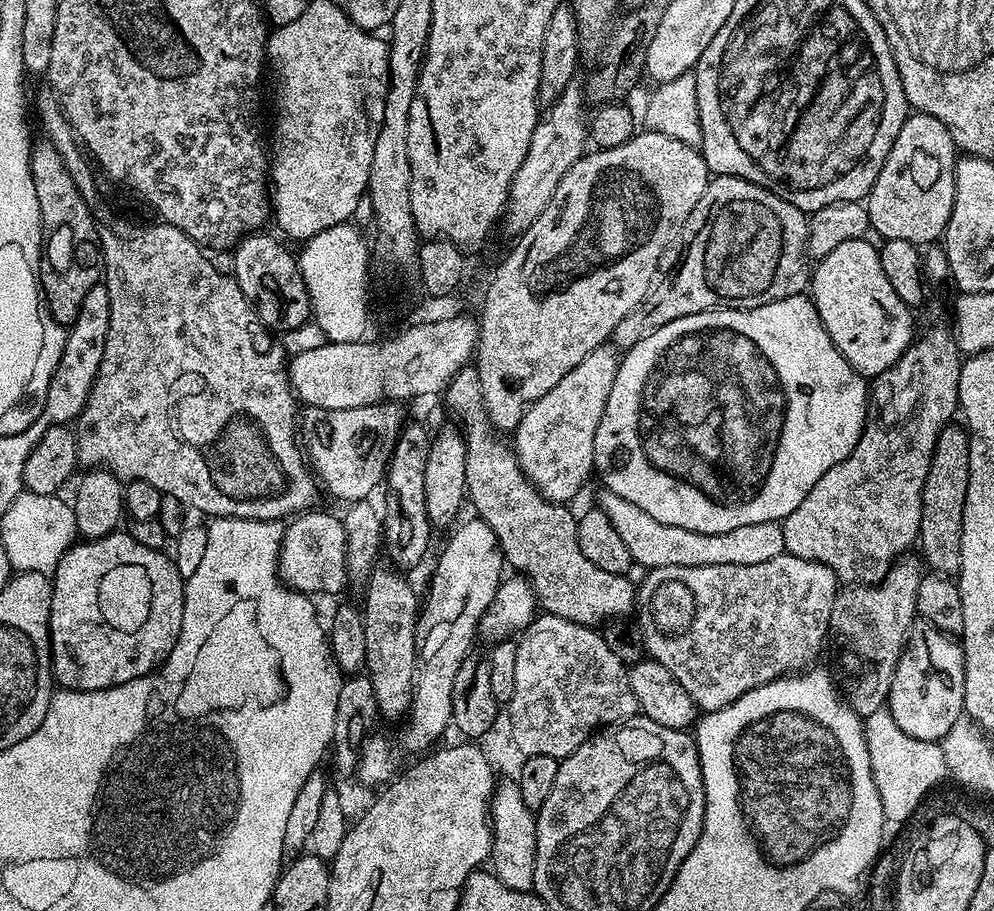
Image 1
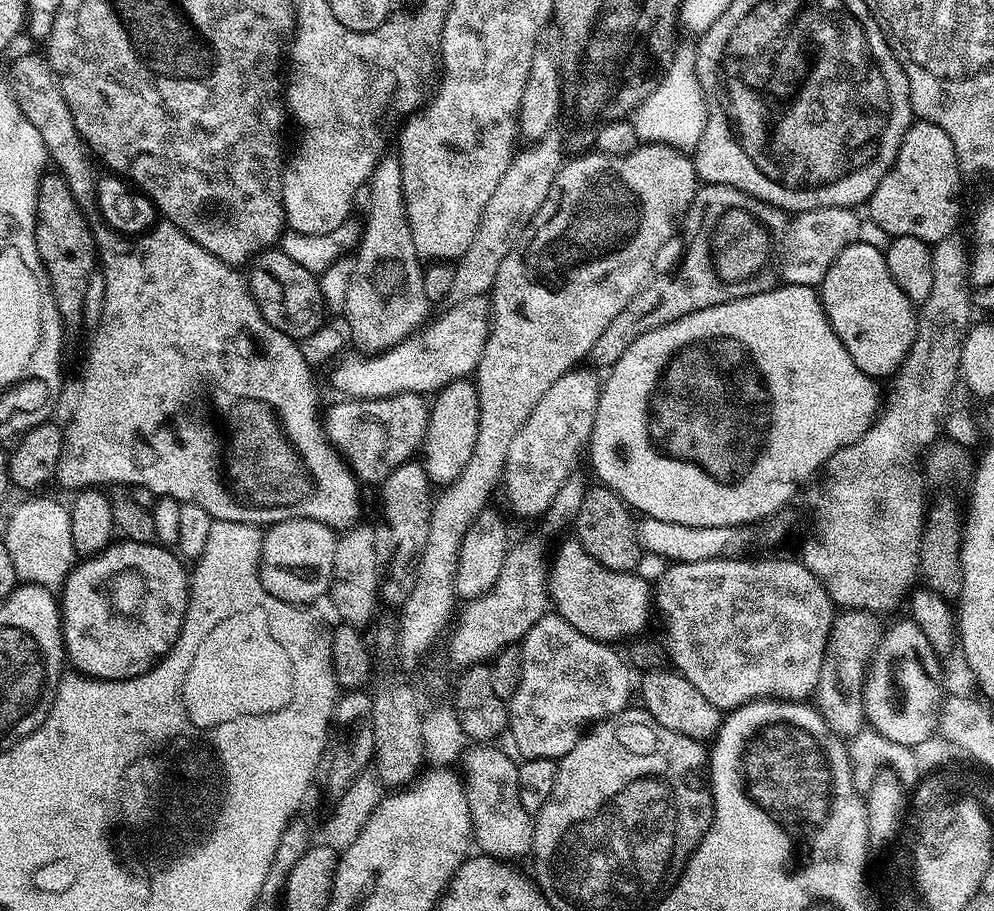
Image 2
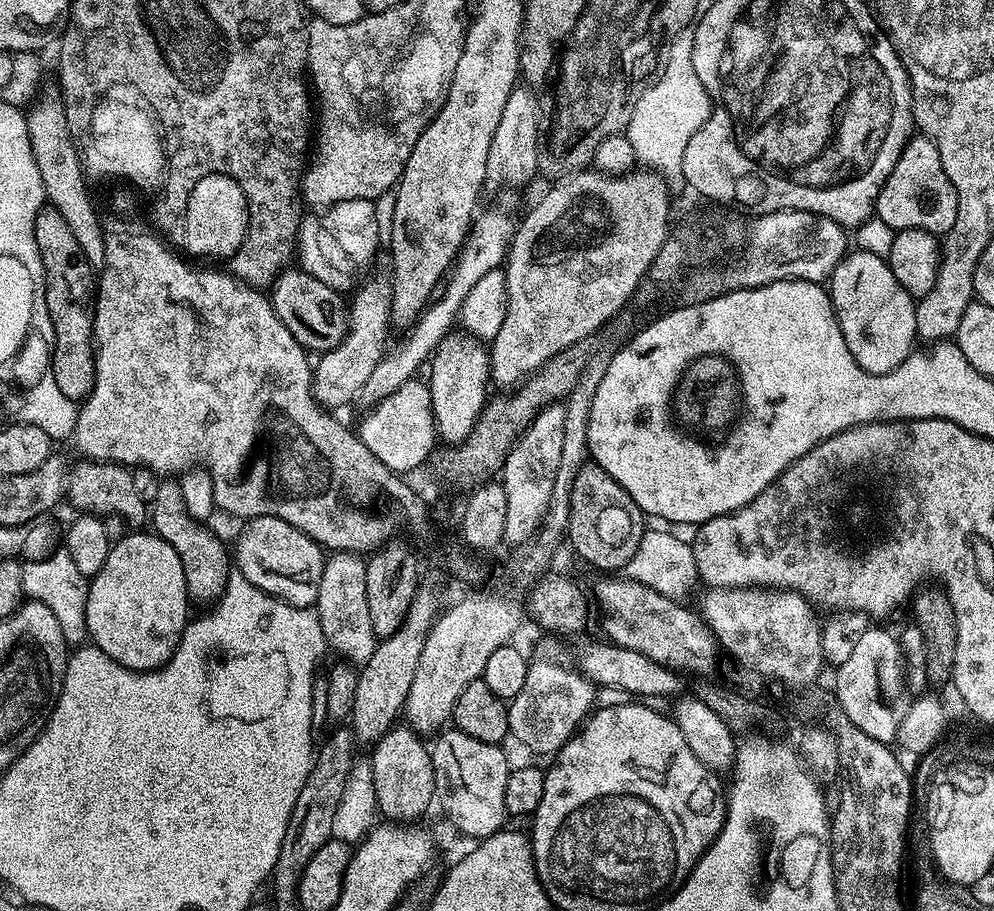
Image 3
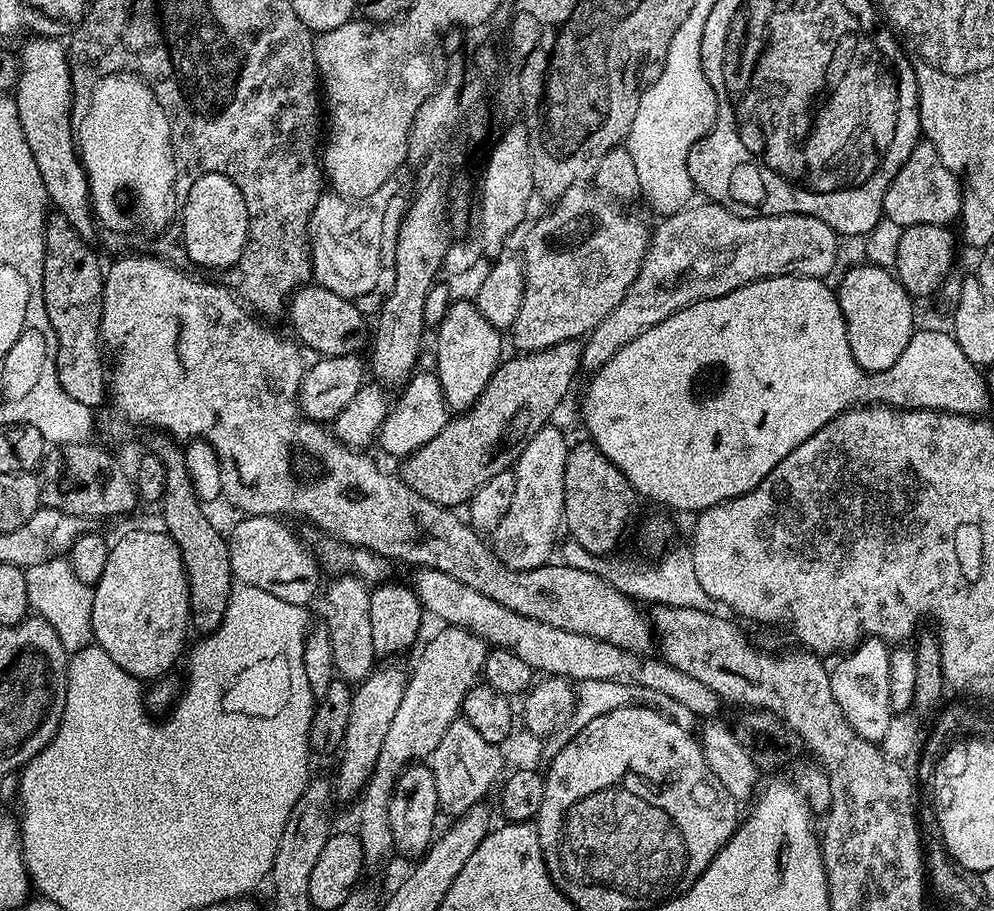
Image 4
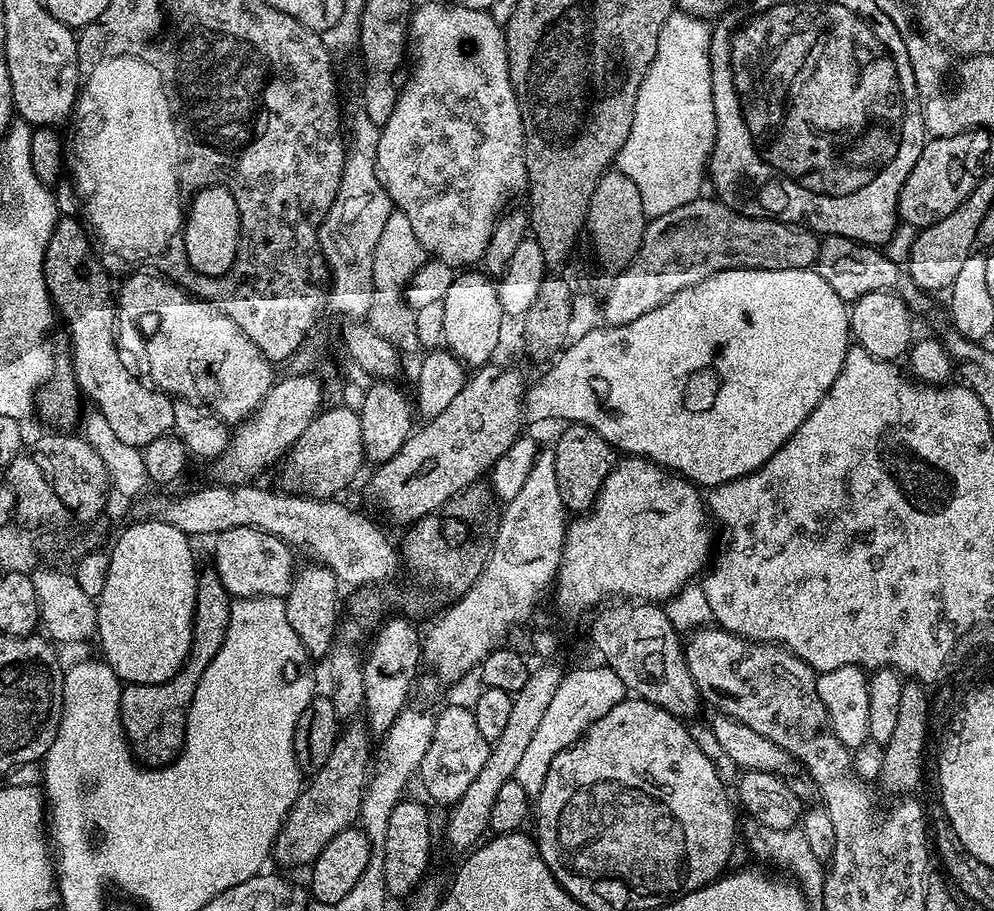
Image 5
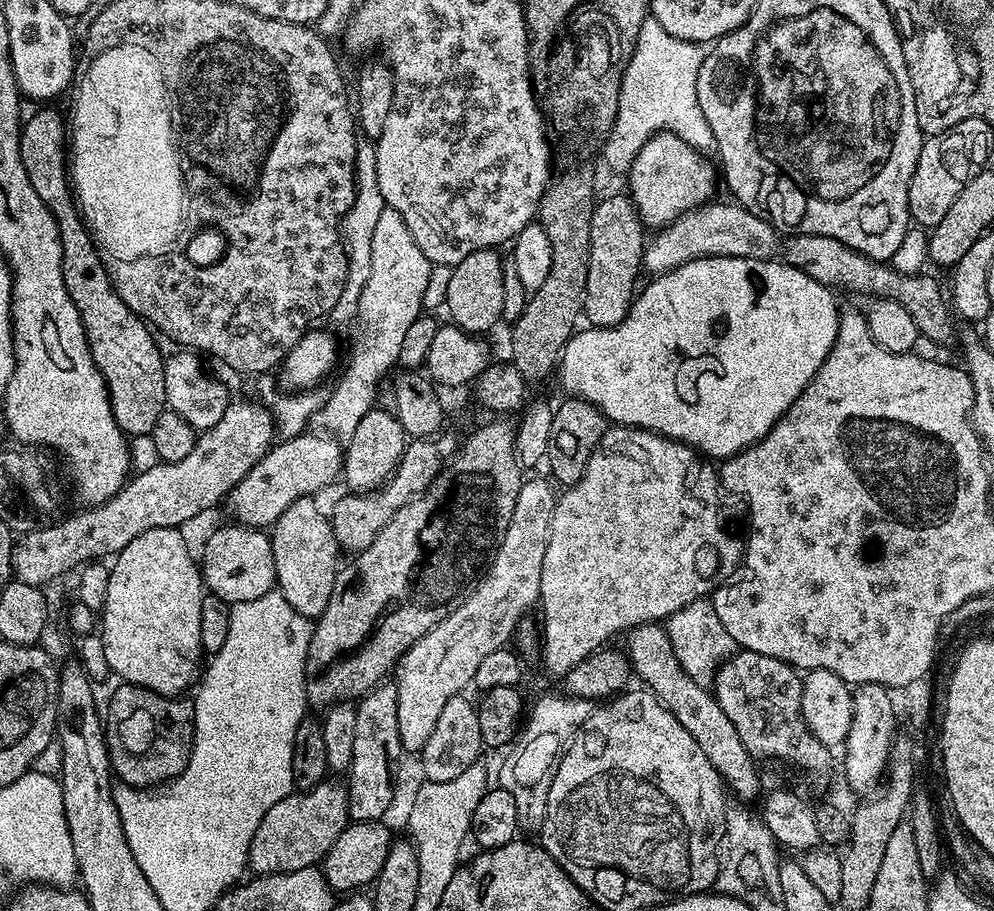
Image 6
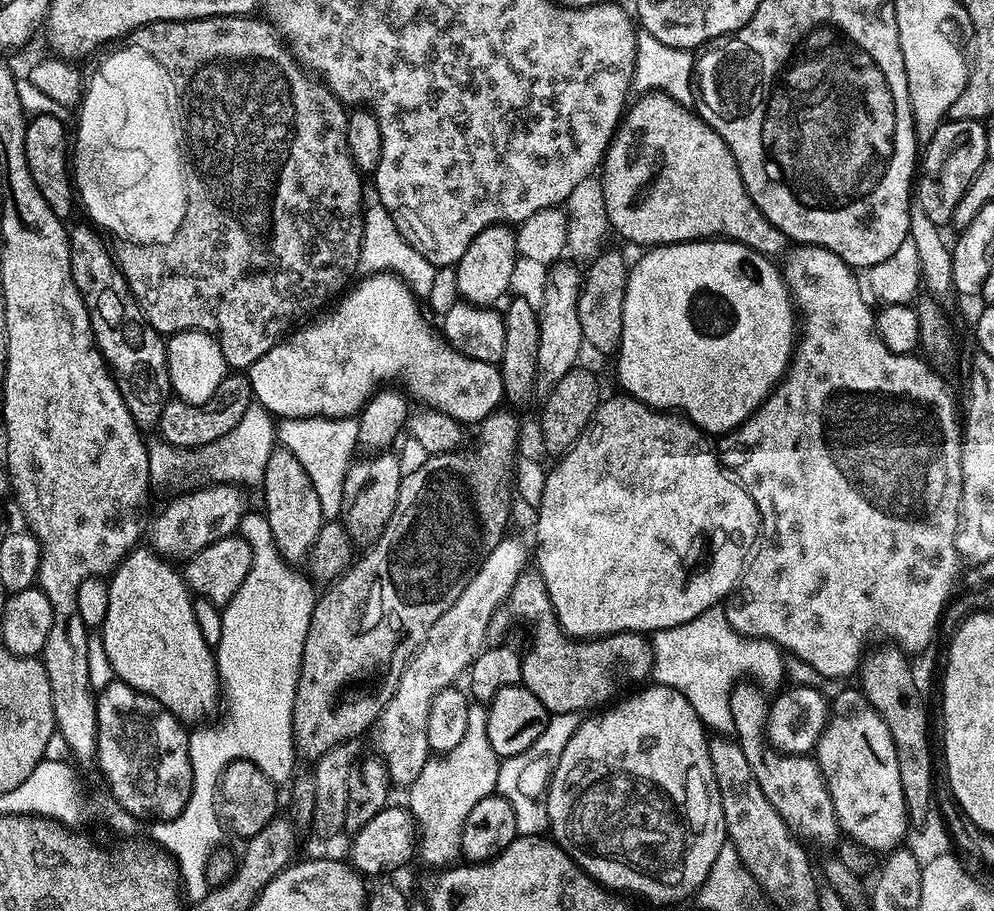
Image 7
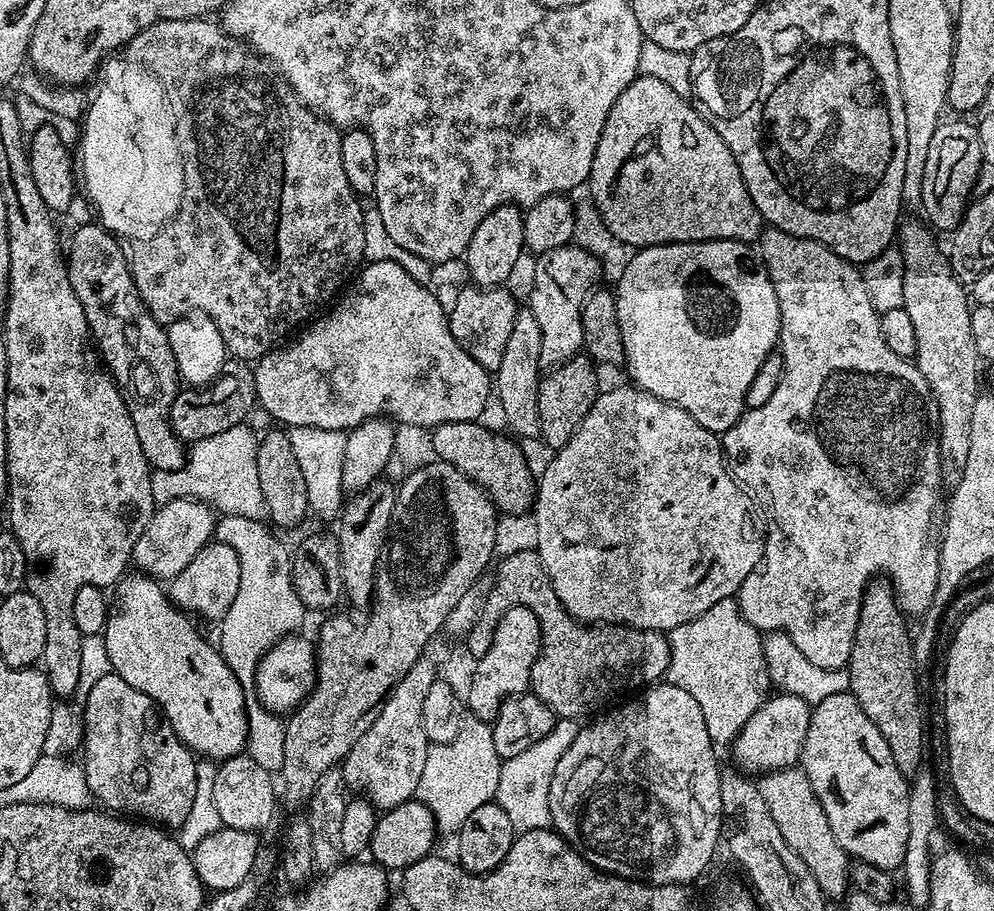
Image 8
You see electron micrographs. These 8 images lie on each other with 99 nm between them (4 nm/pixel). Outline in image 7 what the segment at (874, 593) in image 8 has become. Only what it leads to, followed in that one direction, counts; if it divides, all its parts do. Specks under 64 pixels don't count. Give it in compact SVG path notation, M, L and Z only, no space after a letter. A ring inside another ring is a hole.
M882 646L872 658L863 661L859 669L859 687L869 702L878 710L890 730L894 750L898 754L898 778L902 778L902 798L908 811L908 823L924 820L932 791L932 744L928 741L928 712L924 709L921 693L916 692L911 678L909 657L895 646Z

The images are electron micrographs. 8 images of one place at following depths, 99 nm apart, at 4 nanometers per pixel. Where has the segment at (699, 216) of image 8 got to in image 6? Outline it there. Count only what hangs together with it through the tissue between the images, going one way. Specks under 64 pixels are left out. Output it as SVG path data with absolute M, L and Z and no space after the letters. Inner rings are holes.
M672 132L656 133L638 150L626 173L627 191L636 205L636 213L649 229L665 228L682 214L701 208L715 197L712 195L716 192L716 180L718 184L718 168L704 156L707 155L701 149L690 146ZM805 232L789 235L783 241L782 260L790 267L802 270L819 284L825 284L827 288L841 288L844 292L857 292L860 296L893 300L906 306L910 318L914 318L914 326L925 341L928 339L936 344L948 344L952 340L953 317L950 315L945 293L944 296L940 293L940 286L932 276L900 273L891 263L871 260L866 254L838 242L838 238Z

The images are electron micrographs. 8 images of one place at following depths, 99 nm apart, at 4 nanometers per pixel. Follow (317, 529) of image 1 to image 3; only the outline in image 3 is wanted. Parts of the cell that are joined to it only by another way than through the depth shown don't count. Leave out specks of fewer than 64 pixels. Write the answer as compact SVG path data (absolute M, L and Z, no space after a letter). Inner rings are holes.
M259 516L243 525L244 533L234 548L234 564L241 574L267 596L276 596L296 608L315 605L322 582L325 549L282 518Z

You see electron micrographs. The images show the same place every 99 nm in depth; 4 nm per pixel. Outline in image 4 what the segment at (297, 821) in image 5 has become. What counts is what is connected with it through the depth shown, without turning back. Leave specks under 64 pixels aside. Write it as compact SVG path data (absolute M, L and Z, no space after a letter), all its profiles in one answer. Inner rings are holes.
M384 662L372 669L372 672L359 684L355 685L350 702L350 722L346 722L346 734L340 743L338 759L340 765L336 768L334 777L334 792L337 797L348 800L357 795L367 784L369 776L372 775L374 766L378 762L378 754L382 754L382 742L386 742L386 734L390 731L390 722L394 722L394 710L398 710L402 703L402 694L408 685L408 672L400 669L396 662Z

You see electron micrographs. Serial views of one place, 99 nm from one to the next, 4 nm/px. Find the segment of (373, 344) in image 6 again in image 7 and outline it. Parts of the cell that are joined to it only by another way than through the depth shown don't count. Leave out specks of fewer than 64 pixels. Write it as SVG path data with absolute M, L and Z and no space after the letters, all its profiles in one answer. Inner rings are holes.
M379 202L369 203L362 213L362 246L358 258L358 269L365 277L375 276L377 273L388 272L408 285L413 297L428 296L436 288L437 265L431 264L394 226L394 218L386 210L386 206ZM294 416L284 418L278 424L278 440L298 462L302 462L302 470L314 482L314 490L318 494L318 503L322 506L325 521L337 519L346 504L344 483L346 470L357 455L356 448L360 444L360 422L351 416Z

